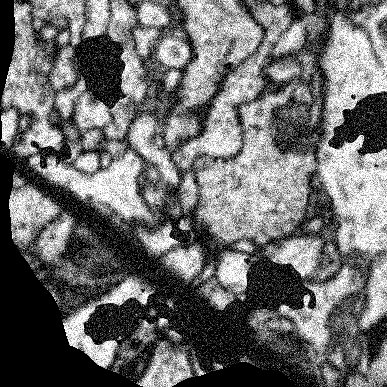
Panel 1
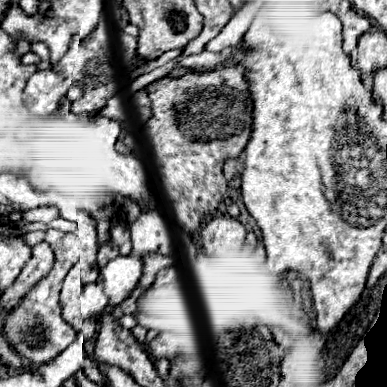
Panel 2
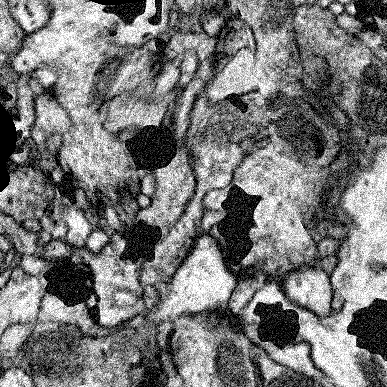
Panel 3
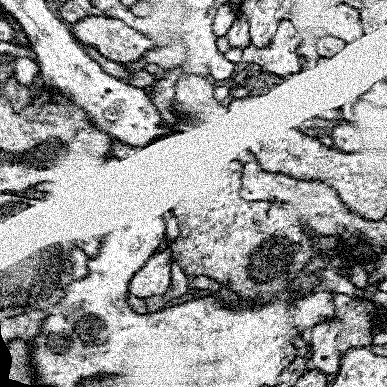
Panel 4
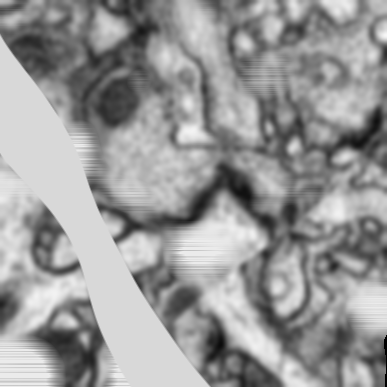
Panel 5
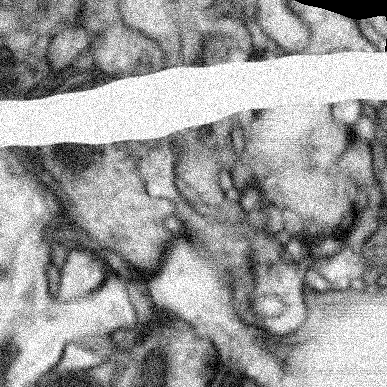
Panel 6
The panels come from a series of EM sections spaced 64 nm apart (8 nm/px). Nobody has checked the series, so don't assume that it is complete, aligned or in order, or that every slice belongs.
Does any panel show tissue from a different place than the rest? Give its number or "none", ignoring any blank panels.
none

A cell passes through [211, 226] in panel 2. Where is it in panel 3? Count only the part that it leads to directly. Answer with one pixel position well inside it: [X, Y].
[310, 289]

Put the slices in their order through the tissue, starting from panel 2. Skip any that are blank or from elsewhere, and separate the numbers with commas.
2, 1, 4, 5, 6, 3

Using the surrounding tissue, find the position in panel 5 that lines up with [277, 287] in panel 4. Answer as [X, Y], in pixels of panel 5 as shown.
[100, 86]

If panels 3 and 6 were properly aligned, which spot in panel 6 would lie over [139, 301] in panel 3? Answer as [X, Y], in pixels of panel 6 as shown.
[251, 308]

